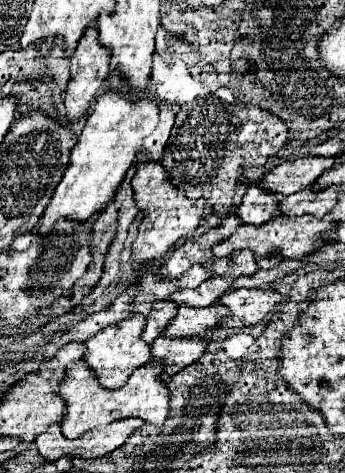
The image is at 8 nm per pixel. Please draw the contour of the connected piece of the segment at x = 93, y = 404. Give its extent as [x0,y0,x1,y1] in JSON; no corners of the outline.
[57,361,169,439]

